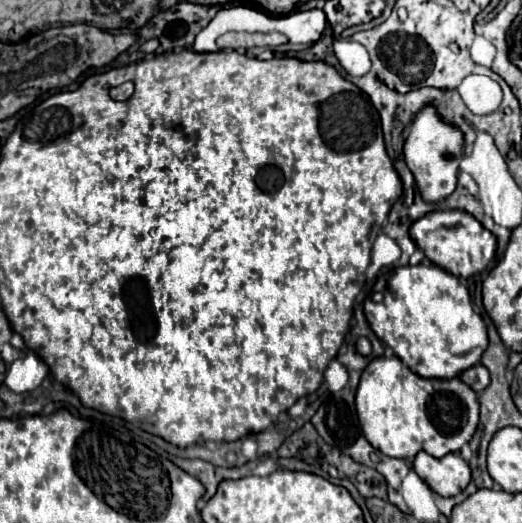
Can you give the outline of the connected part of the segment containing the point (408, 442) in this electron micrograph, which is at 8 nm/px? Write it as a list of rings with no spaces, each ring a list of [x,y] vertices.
[[[381,356],[363,370],[355,394],[355,406],[363,436],[373,448],[391,458],[413,460],[421,450],[435,458],[459,452],[459,448],[471,440],[479,422],[477,394],[465,386],[461,378],[421,378],[413,374],[397,356]]]

